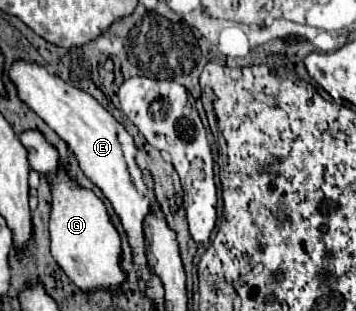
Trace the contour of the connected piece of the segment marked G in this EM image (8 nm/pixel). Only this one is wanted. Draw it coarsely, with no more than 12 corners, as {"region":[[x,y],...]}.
{"region":[[41,132],[19,134],[51,178],[51,254],[81,290],[119,288],[105,204],[67,178]]}

